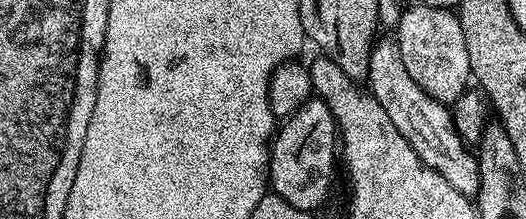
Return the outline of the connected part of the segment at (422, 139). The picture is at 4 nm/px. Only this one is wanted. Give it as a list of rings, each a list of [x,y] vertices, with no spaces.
[[[380,37],[375,45],[371,47],[369,56],[369,72],[365,79],[371,95],[385,108],[389,120],[409,144],[413,144],[413,152],[421,156],[421,160],[433,172],[445,176],[457,192],[468,196],[478,195],[479,192],[479,159],[469,151],[468,143],[455,130],[455,120],[452,111],[444,103],[433,100],[409,76],[405,64],[397,56],[397,42],[394,37]]]

